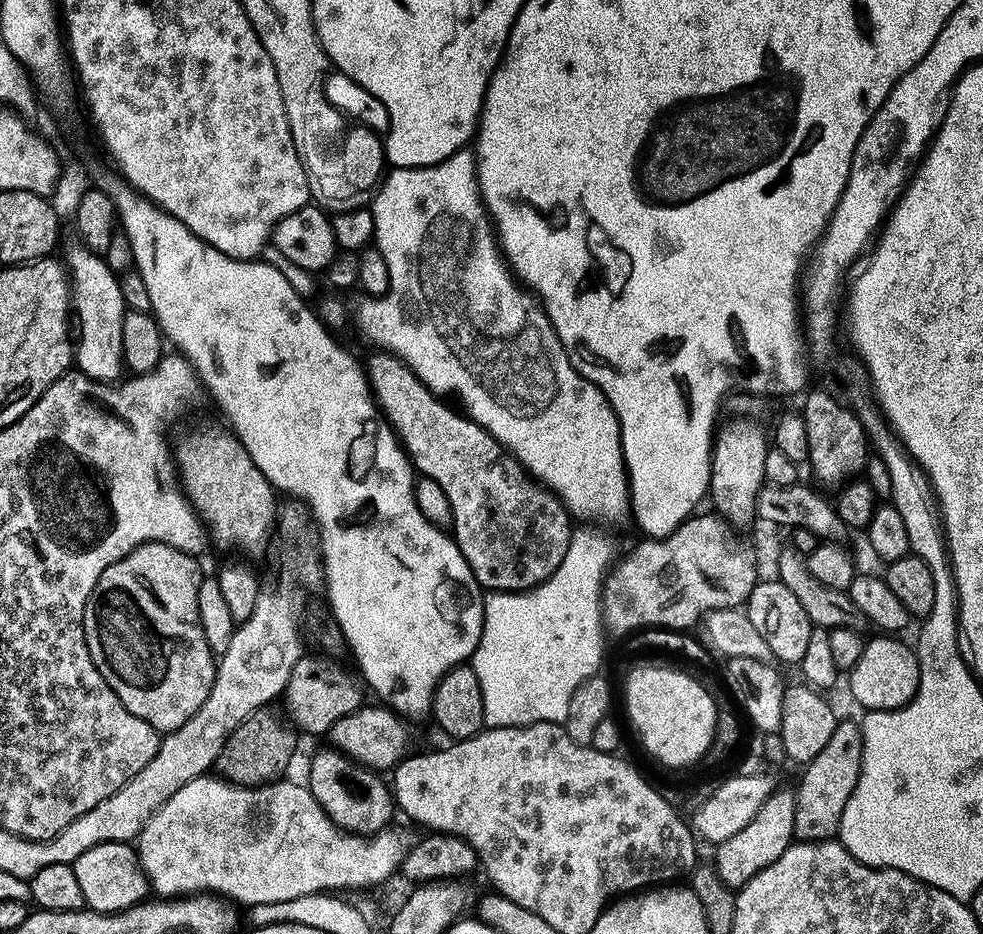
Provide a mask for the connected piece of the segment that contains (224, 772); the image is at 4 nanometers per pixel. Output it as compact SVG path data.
M265 706L250 713L230 734L214 765L223 779L247 788L261 788L263 784L274 784L285 779L287 772L284 771L291 766L292 755L296 752L298 732L279 711L271 710L271 707Z

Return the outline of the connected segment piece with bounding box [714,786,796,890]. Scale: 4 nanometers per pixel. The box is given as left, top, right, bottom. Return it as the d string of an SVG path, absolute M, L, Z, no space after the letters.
M777 787L775 792L762 802L762 810L738 834L726 838L726 842L715 845L716 860L714 867L720 881L728 888L739 890L758 870L770 866L770 862L778 862L782 854L793 843L796 831L794 830L794 810L796 809L796 794L791 787Z

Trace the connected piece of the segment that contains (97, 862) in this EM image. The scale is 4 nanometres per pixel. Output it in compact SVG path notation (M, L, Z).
M102 842L98 846L90 846L86 854L78 854L78 858L72 863L72 869L78 877L78 887L82 890L85 905L93 912L124 912L141 903L150 892L148 879L140 865L140 855L128 842Z

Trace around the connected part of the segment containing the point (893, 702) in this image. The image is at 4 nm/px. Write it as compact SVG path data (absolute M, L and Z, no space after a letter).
M876 634L873 640L869 639L862 650L862 658L854 662L854 666L847 669L848 688L852 691L852 696L861 704L861 709L877 712L878 710L894 710L901 708L915 700L916 691L920 685L920 663L916 657L916 649L911 643L903 644L900 638L892 634Z

